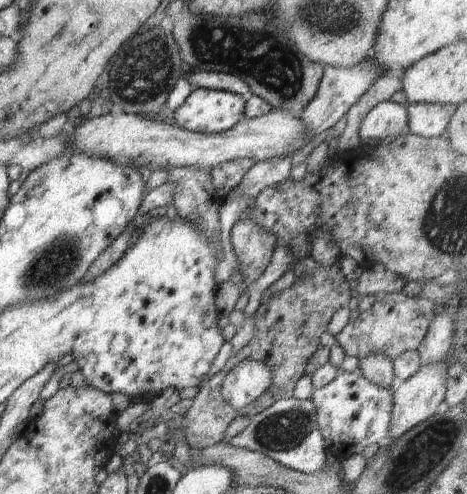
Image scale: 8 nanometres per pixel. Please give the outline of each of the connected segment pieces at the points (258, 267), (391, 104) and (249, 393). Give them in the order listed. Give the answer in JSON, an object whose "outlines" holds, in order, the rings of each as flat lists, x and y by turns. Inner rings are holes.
{"outlines":[[[243,215,231,229,231,243,240,262,240,274,249,287,268,266,276,236,264,232,256,222]],[[384,101,374,106,360,125,361,140,389,140,409,133,406,107,394,101]],[[245,359,224,376,221,392,235,408,248,406,272,386,272,372,260,360]]]}

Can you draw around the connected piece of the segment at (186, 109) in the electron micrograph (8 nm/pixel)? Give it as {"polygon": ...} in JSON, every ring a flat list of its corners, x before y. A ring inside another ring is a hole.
{"polygon":[[195,88,174,111,174,120,180,128,193,133,218,134,241,121,245,106,246,101,232,92]]}

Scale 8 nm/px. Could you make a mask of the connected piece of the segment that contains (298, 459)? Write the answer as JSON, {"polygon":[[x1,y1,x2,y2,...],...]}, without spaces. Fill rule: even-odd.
{"polygon":[[290,397,277,400,266,410,251,417,248,426,232,437,229,443,264,454,287,469,302,473,320,472,326,468,326,442,319,430,316,407,310,399]]}

